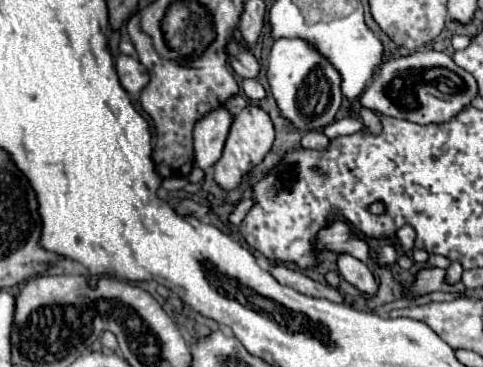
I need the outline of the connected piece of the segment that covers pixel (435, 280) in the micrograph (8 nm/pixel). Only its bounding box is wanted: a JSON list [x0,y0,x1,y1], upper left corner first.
[411,268,466,296]

